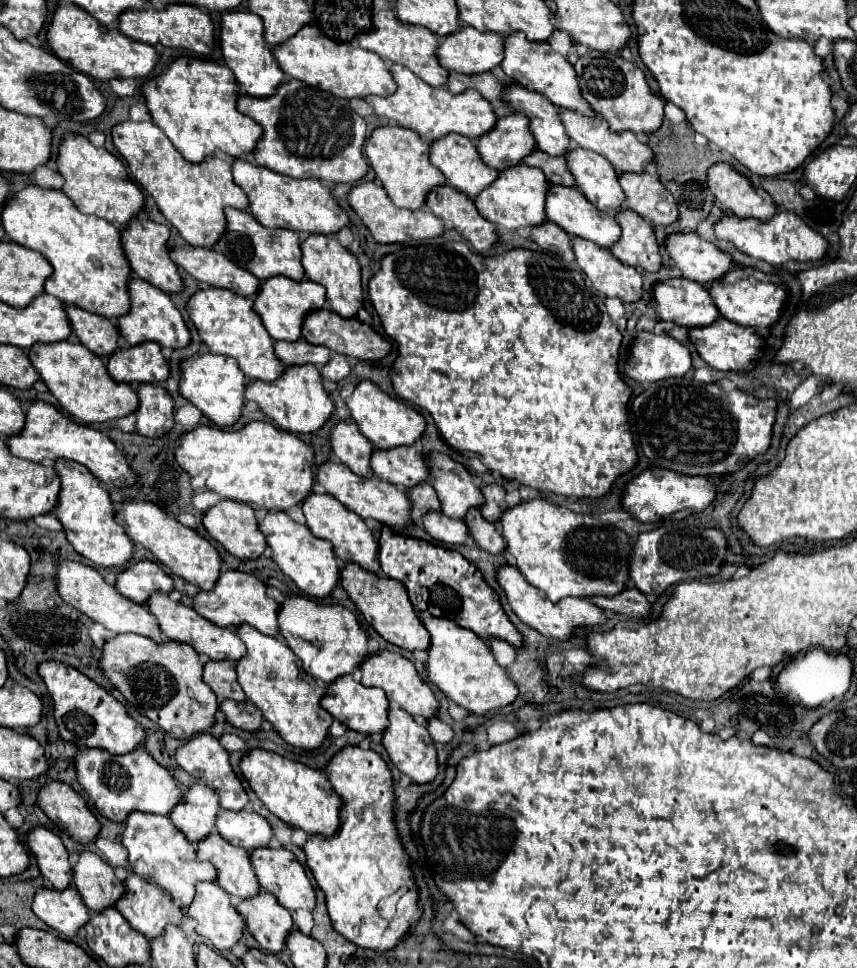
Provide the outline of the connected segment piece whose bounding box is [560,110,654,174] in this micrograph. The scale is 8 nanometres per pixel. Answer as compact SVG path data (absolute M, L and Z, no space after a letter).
M560 110L560 116L562 116L562 124L566 128L566 134L570 136L570 140L580 146L580 148L586 148L586 150L594 150L598 154L602 154L604 158L608 158L614 168L618 172L634 172L634 174L640 174L644 172L644 166L646 164L652 164L654 162L654 152L652 148L648 148L648 144L640 142L636 138L636 134L632 132L612 132L608 122L602 118L602 116L594 116L594 118L588 118L584 114L576 114L576 112L568 112L568 110Z

